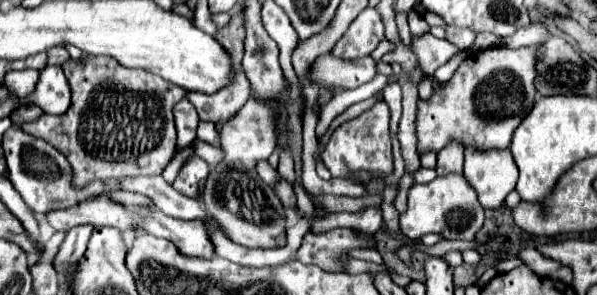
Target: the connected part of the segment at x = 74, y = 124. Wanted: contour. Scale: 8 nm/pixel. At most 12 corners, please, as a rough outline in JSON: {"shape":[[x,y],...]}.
{"shape":[[108,56],[62,70],[72,104],[24,124],[74,188],[160,176],[186,90]]}

